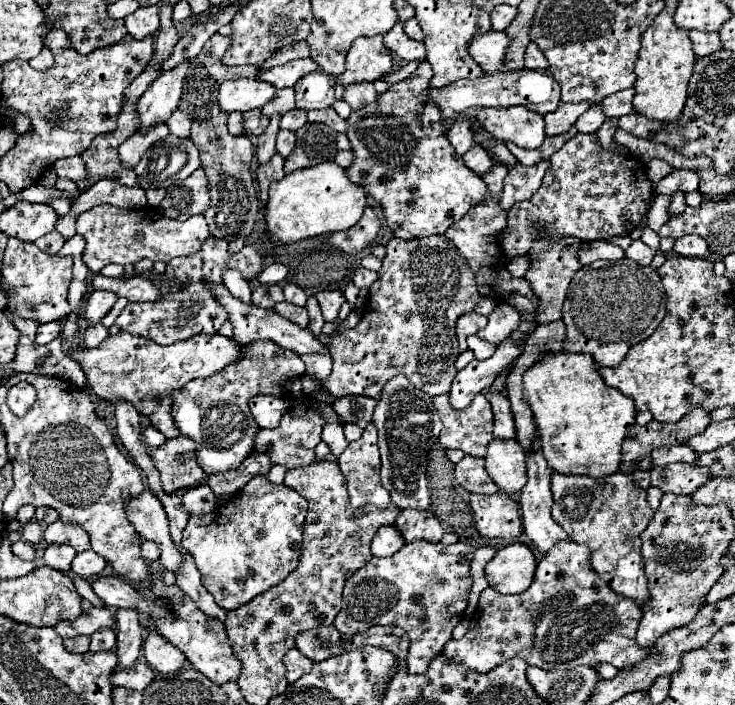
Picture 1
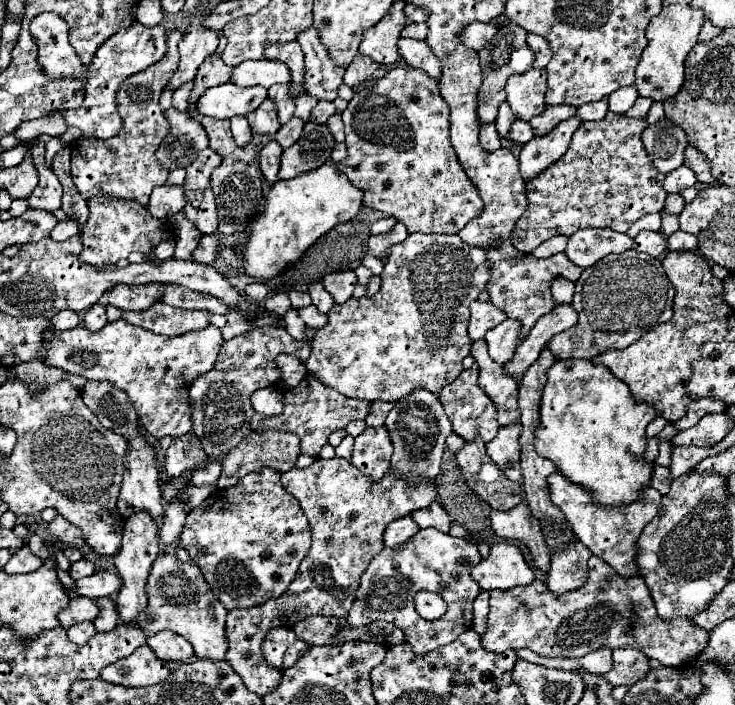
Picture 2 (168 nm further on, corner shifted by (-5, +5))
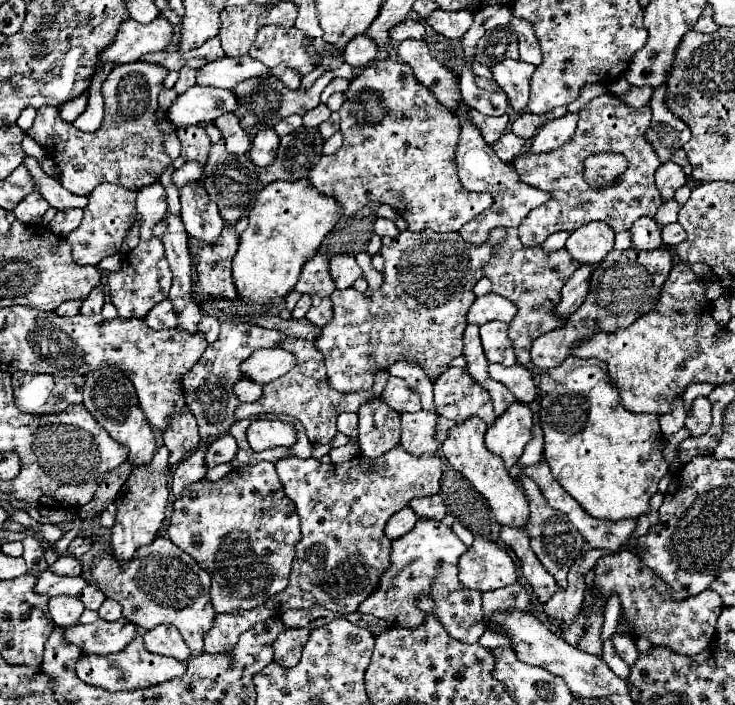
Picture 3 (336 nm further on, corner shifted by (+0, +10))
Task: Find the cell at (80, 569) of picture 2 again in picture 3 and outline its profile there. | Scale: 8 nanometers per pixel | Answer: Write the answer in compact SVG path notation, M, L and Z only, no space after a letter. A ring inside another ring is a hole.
M62 554L62 556L50 566L50 570L52 570L56 576L80 576L82 566L80 566L80 562L78 562L74 556Z

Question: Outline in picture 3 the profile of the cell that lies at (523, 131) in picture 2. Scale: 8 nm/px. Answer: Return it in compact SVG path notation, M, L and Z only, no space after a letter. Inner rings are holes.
M506 132L498 142L492 144L492 148L494 148L494 152L498 154L498 158L500 158L502 162L512 164L512 160L522 152L524 144L526 144L526 142L524 142L522 138L514 136L512 132Z

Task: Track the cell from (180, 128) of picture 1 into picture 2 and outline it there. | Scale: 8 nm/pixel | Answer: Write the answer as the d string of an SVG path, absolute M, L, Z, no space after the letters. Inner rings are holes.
M187 83L187 85L179 87L179 89L173 93L173 107L175 107L175 109L187 111L187 99L189 99L191 87L193 87L193 83Z

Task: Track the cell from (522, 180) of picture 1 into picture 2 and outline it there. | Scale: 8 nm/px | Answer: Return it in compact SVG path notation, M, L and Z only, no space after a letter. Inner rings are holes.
M571 117L569 121L559 123L549 135L535 137L527 145L523 145L521 157L519 157L521 177L525 181L531 181L539 173L543 173L543 169L553 165L567 151L571 135L577 131L579 125L581 125L581 119Z

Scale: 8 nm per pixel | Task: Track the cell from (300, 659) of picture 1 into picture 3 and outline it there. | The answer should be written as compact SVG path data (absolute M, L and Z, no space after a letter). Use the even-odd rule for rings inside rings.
M286 628L284 632L278 634L278 638L274 640L274 662L282 668L292 668L294 664L298 664L300 656L302 656L302 648L306 646L310 636L308 628Z

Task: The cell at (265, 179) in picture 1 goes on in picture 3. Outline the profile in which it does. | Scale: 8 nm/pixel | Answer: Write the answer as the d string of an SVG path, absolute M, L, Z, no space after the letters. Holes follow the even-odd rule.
M266 128L260 130L254 140L252 140L252 148L250 148L250 160L256 166L270 166L276 158L276 150L280 144L280 136L276 134L274 128Z

